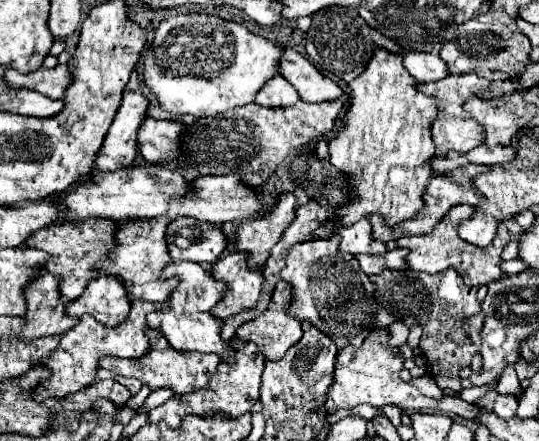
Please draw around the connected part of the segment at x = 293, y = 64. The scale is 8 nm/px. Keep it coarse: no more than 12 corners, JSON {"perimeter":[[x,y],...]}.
{"perimeter":[[291,48],[279,74],[303,102],[333,102],[343,96],[337,82],[323,76]]}

